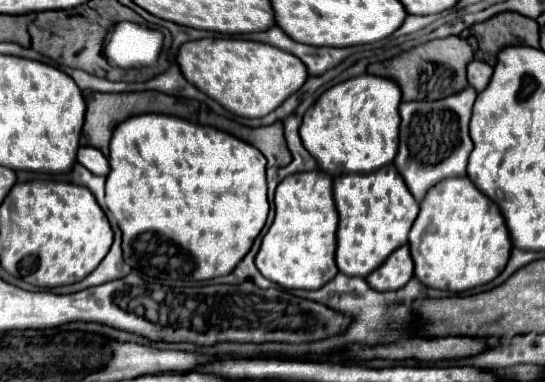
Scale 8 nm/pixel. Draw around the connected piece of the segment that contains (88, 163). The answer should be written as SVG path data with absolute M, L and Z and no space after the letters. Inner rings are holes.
M81 146L77 152L77 162L83 164L93 174L99 174L99 176L109 174L107 158L101 154L101 150L95 150L93 146Z

